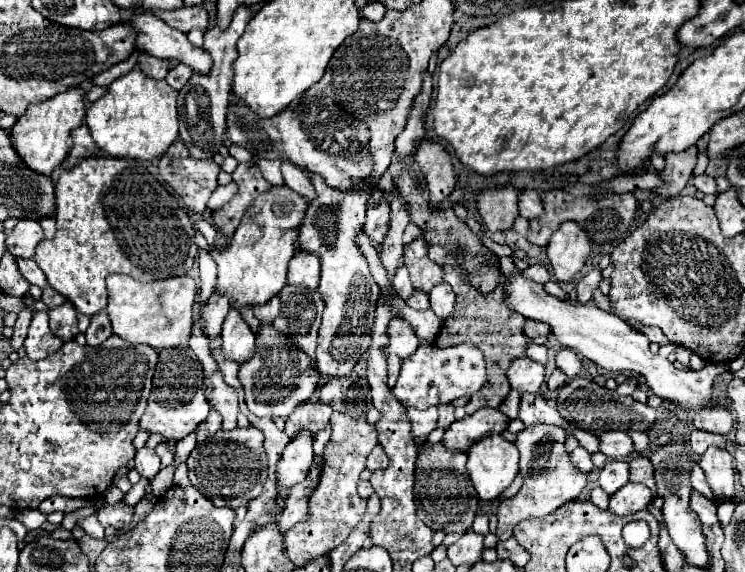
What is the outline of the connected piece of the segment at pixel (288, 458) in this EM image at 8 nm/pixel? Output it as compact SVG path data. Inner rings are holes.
M300 432L284 450L284 456L280 458L276 466L276 492L278 500L286 500L288 490L294 484L300 484L306 480L310 466L314 462L314 452L312 452L312 442L314 438L310 432Z

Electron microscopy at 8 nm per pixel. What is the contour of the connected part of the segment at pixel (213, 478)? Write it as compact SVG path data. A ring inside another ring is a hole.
M234 428L234 430L218 430L210 436L202 446L194 448L188 456L188 472L190 482L200 490L214 506L240 508L254 500L264 486L268 456L264 452L264 436L258 428Z

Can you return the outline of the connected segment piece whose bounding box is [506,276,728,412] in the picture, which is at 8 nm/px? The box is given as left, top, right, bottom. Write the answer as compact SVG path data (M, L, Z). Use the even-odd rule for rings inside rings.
M514 276L506 278L506 294L508 304L522 316L530 320L540 320L552 326L554 336L562 346L578 350L584 358L592 360L596 366L602 366L610 372L636 372L646 376L646 384L654 390L656 396L666 398L676 408L682 410L704 410L714 406L712 398L712 382L718 374L728 370L728 364L706 364L702 370L680 370L666 358L666 348L660 348L658 354L652 354L648 348L648 338L628 326L622 318L612 312L600 310L594 304L570 304L556 296L550 296L542 290L542 284L536 284L528 278Z

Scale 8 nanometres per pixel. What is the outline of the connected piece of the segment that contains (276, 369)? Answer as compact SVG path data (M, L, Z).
M260 326L256 334L256 354L246 364L240 364L240 384L246 392L246 406L254 416L288 418L300 404L308 402L318 388L318 370L310 368L310 358L294 348L292 340L274 326Z

